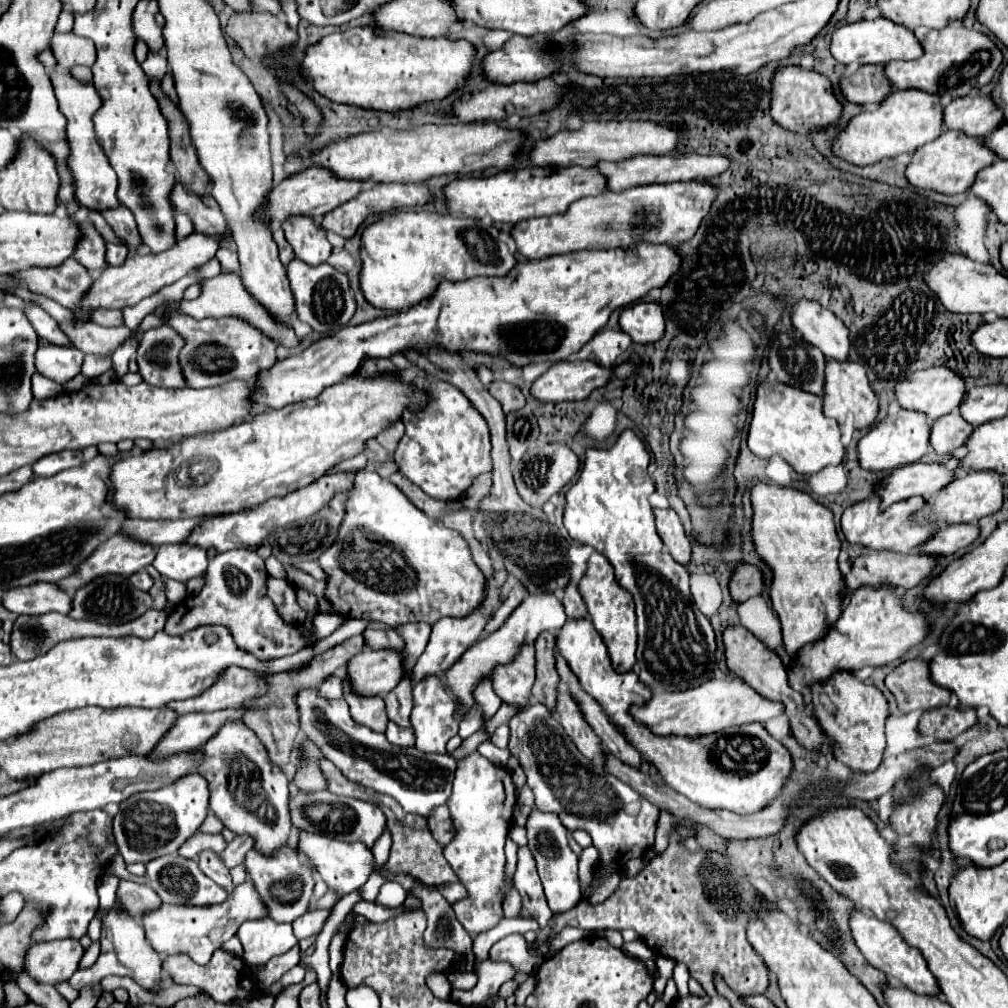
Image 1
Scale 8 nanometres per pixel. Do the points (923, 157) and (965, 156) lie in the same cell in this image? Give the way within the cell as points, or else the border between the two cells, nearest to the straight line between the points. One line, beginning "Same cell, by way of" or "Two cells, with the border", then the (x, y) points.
Same cell, by way of (945, 157)

